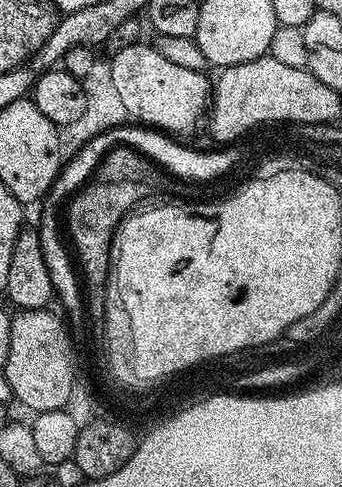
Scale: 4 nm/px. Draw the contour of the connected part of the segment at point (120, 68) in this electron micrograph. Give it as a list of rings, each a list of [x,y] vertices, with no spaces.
[[[144,45],[122,48],[122,52],[111,55],[115,90],[126,106],[129,119],[172,136],[184,136],[180,134],[194,129],[200,117],[203,114],[205,117],[210,102],[210,78],[199,70],[181,68],[179,64],[166,60],[159,49],[152,47],[151,50]]]

